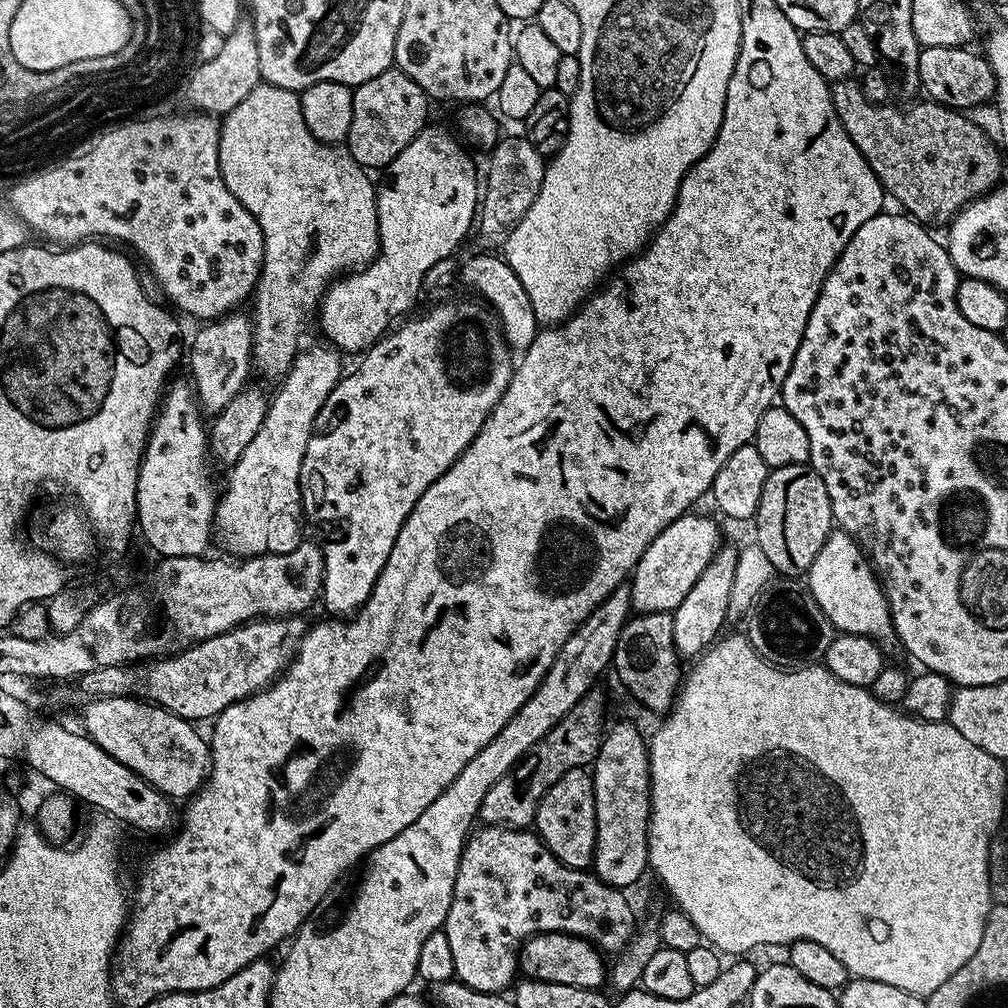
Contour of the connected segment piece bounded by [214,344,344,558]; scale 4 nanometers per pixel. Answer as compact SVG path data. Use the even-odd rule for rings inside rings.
M331 345L312 346L301 349L292 362L291 368L285 373L284 379L276 396L269 401L267 414L261 428L254 439L246 446L242 456L229 469L226 490L221 493L216 506L215 533L225 548L234 558L259 556L260 554L284 554L294 552L304 542L302 536L303 504L301 502L300 476L302 457L306 450L306 443L313 430L318 410L325 404L326 398L333 392L334 386L344 374L342 369L343 357Z

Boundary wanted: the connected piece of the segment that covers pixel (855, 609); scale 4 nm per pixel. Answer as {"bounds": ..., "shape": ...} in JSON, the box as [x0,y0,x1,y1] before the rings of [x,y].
{"bounds":[806,530,892,642],"shape":[[[833,530],[806,573],[806,583],[837,633],[862,634],[877,642],[892,640],[892,615],[871,563],[848,532]]]}

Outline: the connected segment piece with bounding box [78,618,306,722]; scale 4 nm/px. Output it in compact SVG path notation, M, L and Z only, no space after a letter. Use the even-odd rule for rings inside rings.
M260 618L232 628L188 646L177 656L165 655L149 666L146 676L139 667L121 665L93 667L78 678L86 698L132 696L144 682L145 696L151 703L191 722L211 721L231 704L247 700L255 692L263 692L285 671L284 648L289 654L297 651L304 638L306 624L300 618Z

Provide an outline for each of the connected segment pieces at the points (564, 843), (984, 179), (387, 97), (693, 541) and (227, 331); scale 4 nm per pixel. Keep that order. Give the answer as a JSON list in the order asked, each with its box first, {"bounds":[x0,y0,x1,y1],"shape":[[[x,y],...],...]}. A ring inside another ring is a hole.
[{"bounds":[534,767,596,870],"shape":[[[587,767],[562,774],[562,778],[550,786],[536,811],[534,828],[544,845],[566,866],[585,870],[593,867],[596,859],[596,802],[592,774]]]},{"bounds":[831,78,1004,226],"shape":[[[856,78],[837,80],[831,85],[831,90],[834,110],[850,142],[858,146],[885,193],[891,199],[893,196],[913,220],[925,226],[947,225],[969,202],[986,195],[1001,183],[1000,171],[1004,164],[1000,161],[1000,152],[992,145],[991,138],[968,117],[971,115],[927,98],[909,108],[891,108],[888,102],[868,100],[861,81]]]},{"bounds":[346,66,429,170],"shape":[[[395,66],[378,74],[378,78],[370,78],[366,82],[355,85],[352,101],[354,102],[354,118],[350,118],[346,150],[365,170],[387,169],[388,164],[394,162],[394,158],[398,158],[398,154],[402,154],[402,150],[406,150],[406,146],[410,146],[415,136],[424,131],[426,127],[424,119],[428,116],[429,97],[425,96],[418,82],[414,82],[414,78],[410,78]]]},{"bounds":[630,514,722,613],"shape":[[[685,514],[679,516],[642,554],[630,577],[632,589],[632,607],[637,613],[645,612],[670,612],[676,608],[690,594],[694,582],[702,575],[702,570],[710,566],[710,560],[714,558],[717,548],[722,543],[720,532],[716,524],[708,516],[692,516]]]},{"bounds":[186,310,252,416],"shape":[[[237,310],[228,313],[227,316],[219,320],[203,323],[201,328],[194,336],[190,346],[190,354],[186,360],[190,362],[190,377],[193,389],[197,397],[199,409],[209,416],[217,416],[224,407],[228,406],[230,400],[236,396],[246,385],[248,372],[251,373],[251,354],[252,354],[252,326],[251,317],[243,311]]]}]

